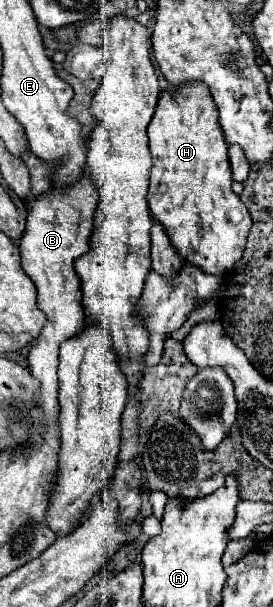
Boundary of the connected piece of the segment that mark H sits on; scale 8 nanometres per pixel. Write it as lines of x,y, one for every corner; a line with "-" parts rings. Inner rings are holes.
201,84
163,92
147,134
153,156
147,202
153,220
165,228
185,264
207,274
225,276
243,256
251,216
231,190
227,142
221,136
221,128
217,128
213,100
209,100

